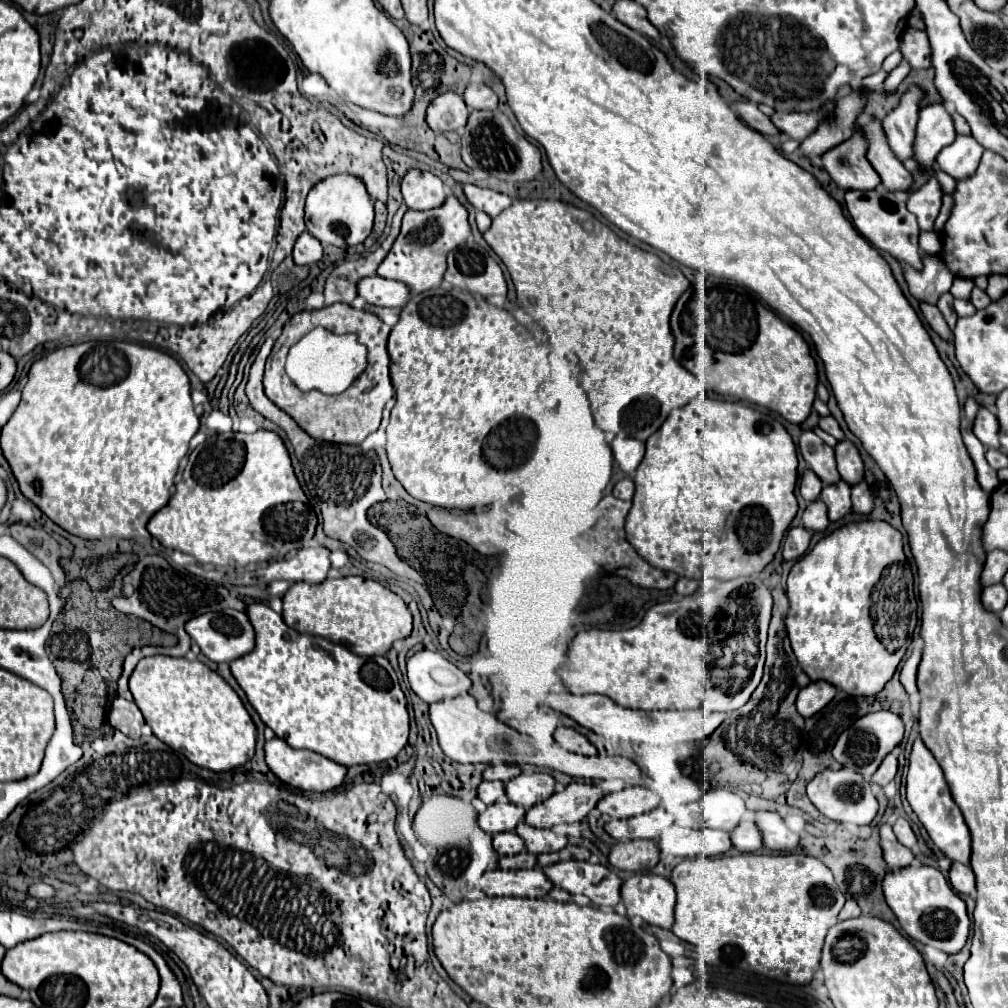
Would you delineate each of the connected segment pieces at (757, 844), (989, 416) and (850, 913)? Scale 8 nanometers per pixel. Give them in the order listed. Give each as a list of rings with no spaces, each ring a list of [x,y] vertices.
[[[742,819],[738,823],[738,827],[730,833],[732,839],[732,847],[742,851],[742,853],[750,853],[750,851],[758,851],[762,847],[762,839],[760,839],[760,831],[756,831],[756,825],[748,819]]]
[[[980,407],[974,419],[974,435],[986,445],[986,447],[1000,447],[998,443],[998,419],[994,413],[990,413],[986,407]]]
[[[850,899],[850,901],[846,901],[846,905],[842,907],[842,911],[840,911],[840,915],[838,915],[838,921],[850,919],[850,917],[858,917],[858,915],[860,915],[860,907],[858,907],[858,903],[856,903],[854,899]]]

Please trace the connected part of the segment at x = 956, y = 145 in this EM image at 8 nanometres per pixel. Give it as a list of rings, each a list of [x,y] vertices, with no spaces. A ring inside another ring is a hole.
[[[956,135],[956,141],[940,151],[936,163],[958,181],[970,177],[976,171],[982,153],[984,147],[980,147],[972,135]]]

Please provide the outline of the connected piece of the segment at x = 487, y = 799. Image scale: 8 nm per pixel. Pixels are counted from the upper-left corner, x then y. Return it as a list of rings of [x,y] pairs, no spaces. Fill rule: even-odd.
[[[482,781],[478,785],[478,797],[486,803],[492,805],[504,795],[504,783],[502,781]]]

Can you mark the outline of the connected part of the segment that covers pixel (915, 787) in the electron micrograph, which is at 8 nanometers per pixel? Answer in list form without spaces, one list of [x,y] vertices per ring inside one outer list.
[[[920,739],[914,741],[912,753],[910,753],[910,767],[908,767],[908,777],[906,777],[906,799],[912,807],[912,811],[922,821],[922,825],[926,827],[934,845],[948,859],[970,865],[970,831],[962,819],[960,809],[956,807],[956,803],[950,797],[950,791],[944,781],[940,765],[936,763],[932,753],[926,749],[926,745]]]

